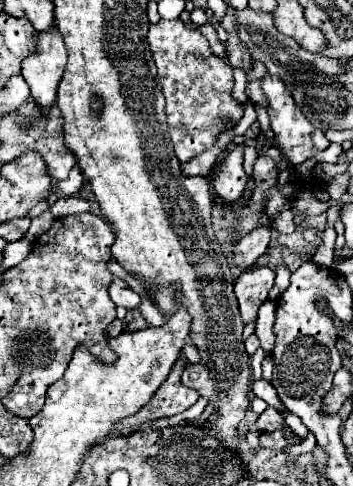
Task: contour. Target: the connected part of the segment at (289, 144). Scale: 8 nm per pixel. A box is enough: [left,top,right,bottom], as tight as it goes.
[261,75,331,169]

